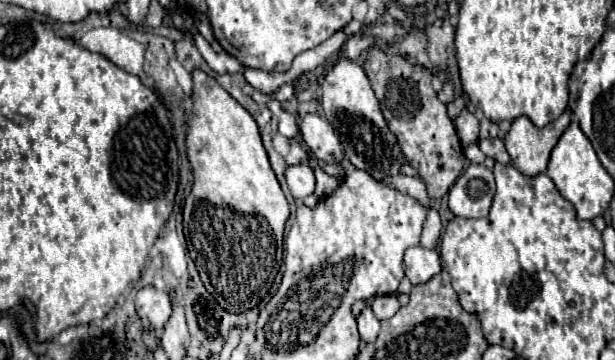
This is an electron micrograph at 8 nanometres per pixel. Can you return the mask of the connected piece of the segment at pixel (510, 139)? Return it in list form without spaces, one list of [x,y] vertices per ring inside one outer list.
[[[564,111],[556,121],[538,129],[528,117],[518,117],[512,123],[512,129],[504,137],[506,151],[512,157],[512,163],[518,171],[528,177],[540,175],[546,171],[546,163],[560,135],[568,129],[572,113]]]

